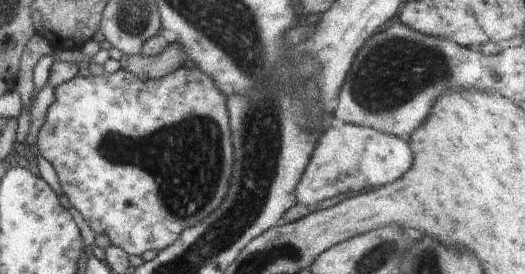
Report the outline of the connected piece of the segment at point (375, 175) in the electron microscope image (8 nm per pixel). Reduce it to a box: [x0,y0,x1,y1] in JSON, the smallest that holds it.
[295,120,413,205]

